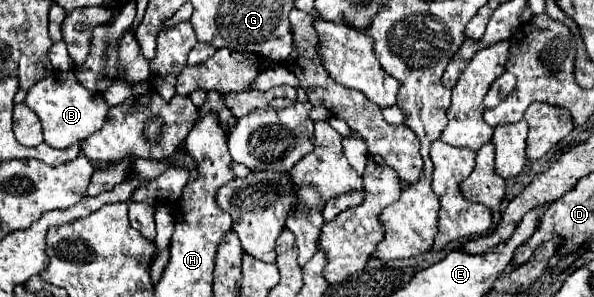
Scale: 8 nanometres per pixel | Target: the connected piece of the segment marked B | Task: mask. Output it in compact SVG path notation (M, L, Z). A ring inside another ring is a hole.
M72 70L54 72L48 78L36 82L36 86L28 90L24 104L30 110L34 110L36 116L40 118L42 130L46 134L46 144L52 148L66 148L88 138L90 134L102 128L108 114L108 106L102 100L102 96L96 92L88 92L84 86L80 86Z

